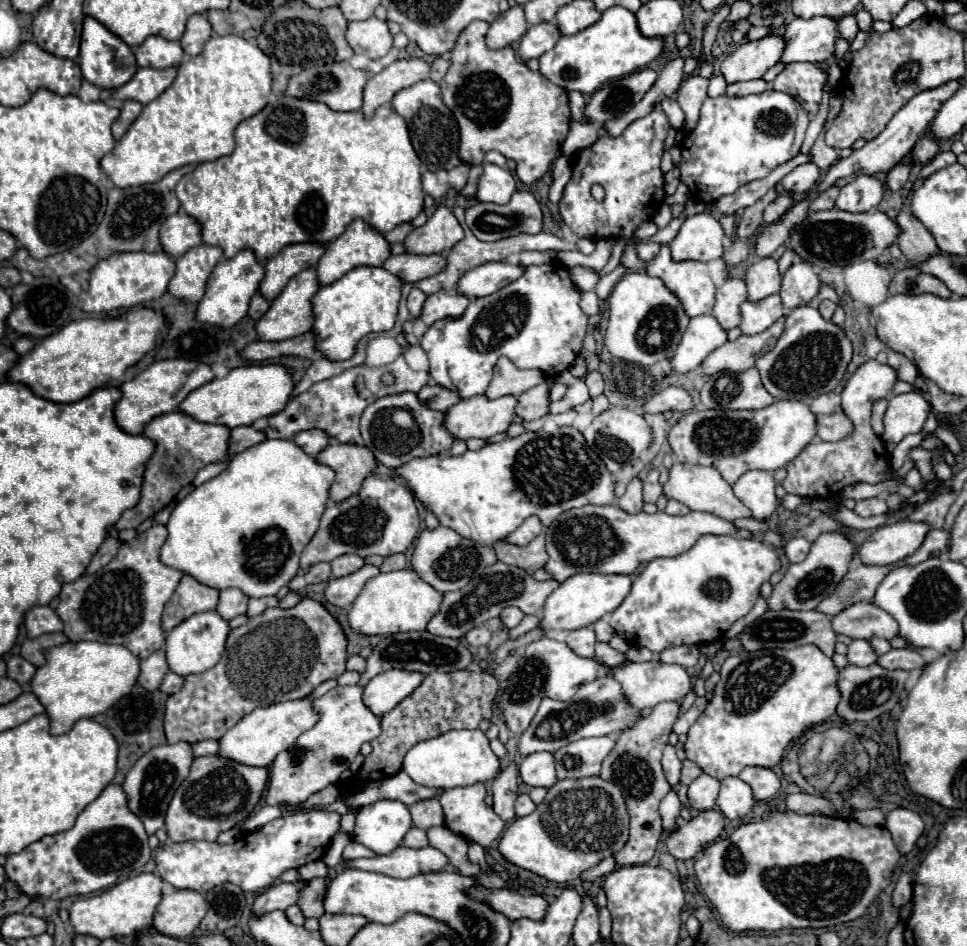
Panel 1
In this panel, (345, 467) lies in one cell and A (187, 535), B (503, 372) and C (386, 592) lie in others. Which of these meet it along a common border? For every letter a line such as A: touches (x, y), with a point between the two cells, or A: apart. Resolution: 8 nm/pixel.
A: touches (332, 470)
B: apart
C: apart

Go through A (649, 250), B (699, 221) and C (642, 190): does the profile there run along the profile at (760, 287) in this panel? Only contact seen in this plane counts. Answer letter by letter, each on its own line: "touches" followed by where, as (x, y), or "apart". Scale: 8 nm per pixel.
A: apart
B: apart
C: apart

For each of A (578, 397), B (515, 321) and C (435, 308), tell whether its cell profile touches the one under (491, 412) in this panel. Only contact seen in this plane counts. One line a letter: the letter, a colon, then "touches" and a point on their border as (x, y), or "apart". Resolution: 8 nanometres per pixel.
A: apart
B: touches (472, 397)
C: apart

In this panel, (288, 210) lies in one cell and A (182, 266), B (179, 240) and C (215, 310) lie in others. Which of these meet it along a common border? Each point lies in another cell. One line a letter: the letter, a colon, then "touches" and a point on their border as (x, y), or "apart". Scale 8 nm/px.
A: touches (215, 245)
B: touches (195, 221)
C: touches (241, 251)

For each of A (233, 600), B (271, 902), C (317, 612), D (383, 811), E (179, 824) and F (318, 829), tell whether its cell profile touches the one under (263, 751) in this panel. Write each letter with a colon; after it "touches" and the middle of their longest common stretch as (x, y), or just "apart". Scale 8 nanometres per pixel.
A: apart
B: apart
C: touches (260, 707)
D: apart
E: touches (241, 763)
F: apart

